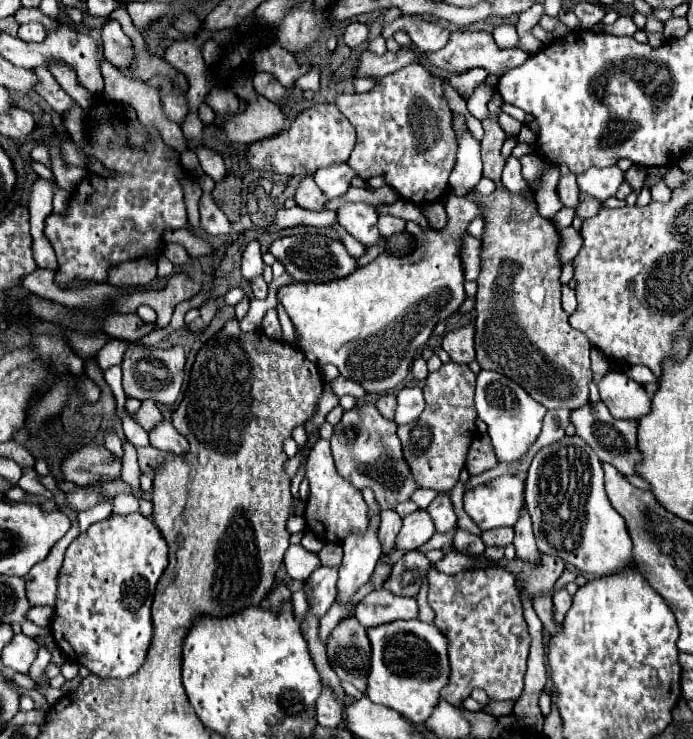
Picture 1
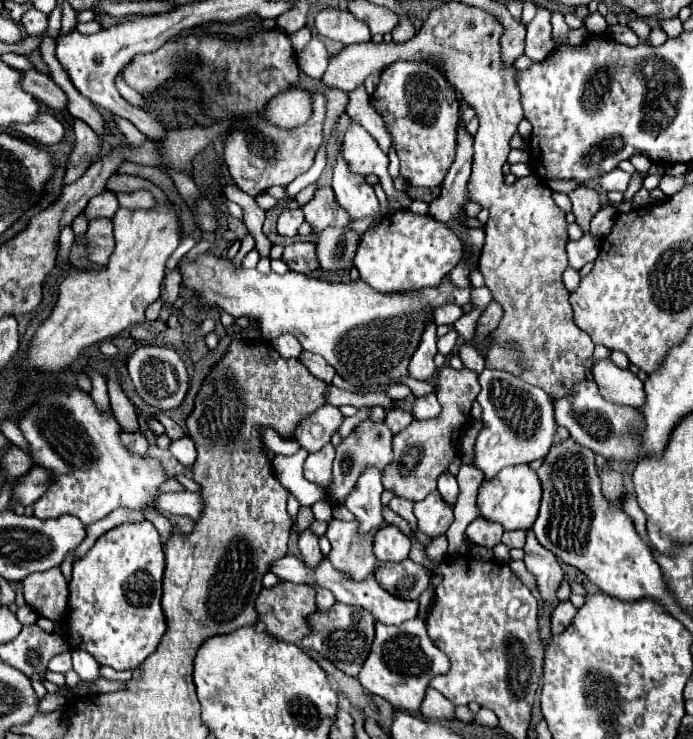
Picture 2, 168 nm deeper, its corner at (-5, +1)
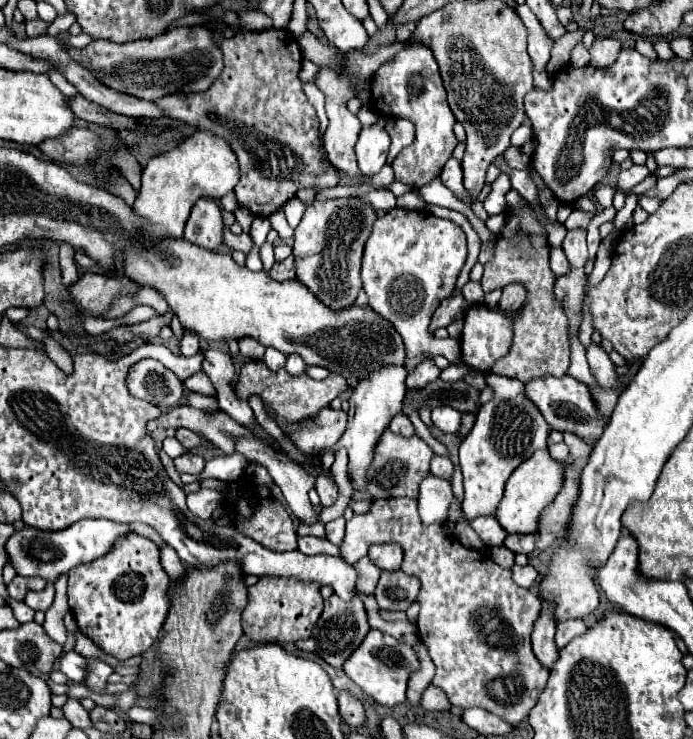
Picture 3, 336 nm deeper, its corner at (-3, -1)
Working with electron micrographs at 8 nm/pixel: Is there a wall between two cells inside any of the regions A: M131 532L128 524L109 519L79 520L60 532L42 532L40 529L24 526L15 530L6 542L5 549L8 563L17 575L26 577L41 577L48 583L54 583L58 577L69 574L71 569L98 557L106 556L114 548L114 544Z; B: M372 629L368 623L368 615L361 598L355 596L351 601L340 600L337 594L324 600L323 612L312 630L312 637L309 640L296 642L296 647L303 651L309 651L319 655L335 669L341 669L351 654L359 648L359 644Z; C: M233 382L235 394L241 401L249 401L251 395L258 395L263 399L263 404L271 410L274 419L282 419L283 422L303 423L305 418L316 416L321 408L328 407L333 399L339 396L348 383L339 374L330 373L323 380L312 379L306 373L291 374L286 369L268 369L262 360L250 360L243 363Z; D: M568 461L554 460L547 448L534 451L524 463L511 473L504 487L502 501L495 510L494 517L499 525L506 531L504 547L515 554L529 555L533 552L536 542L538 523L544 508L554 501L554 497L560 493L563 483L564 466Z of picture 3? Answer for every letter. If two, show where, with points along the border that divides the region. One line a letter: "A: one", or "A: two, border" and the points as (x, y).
A: one
B: one
C: one
D: two, border (507, 534), (527, 532), (535, 534)

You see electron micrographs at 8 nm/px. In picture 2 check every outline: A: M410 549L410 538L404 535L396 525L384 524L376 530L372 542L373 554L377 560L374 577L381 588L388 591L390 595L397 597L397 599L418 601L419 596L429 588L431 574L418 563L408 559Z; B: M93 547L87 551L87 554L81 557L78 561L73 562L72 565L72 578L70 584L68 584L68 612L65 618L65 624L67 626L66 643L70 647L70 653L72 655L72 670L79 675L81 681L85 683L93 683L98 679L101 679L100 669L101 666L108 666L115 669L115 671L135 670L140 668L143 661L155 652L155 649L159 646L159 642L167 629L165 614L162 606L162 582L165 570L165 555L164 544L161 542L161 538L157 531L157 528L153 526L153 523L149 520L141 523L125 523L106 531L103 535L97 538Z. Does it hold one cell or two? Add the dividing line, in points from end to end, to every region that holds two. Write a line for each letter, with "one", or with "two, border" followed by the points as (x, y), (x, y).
A: two, border (407, 558), (398, 561), (377, 562)
B: two, border (70, 650), (75, 648), (86, 650), (102, 665)

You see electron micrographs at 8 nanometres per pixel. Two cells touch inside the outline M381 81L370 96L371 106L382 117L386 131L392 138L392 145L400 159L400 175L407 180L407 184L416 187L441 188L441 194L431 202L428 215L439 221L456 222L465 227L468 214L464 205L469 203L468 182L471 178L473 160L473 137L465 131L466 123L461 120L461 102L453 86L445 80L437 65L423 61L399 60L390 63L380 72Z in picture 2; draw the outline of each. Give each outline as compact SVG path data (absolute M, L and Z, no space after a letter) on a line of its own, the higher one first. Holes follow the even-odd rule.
M399 60L395 63L390 63L385 69L380 72L381 81L379 81L379 86L375 89L373 96L370 96L371 106L375 108L378 115L382 117L386 131L389 131L392 138L392 145L395 146L395 150L400 159L400 175L407 180L407 184L411 184L416 187L432 188L438 187L443 184L443 180L447 176L449 169L456 157L456 147L458 141L458 124L461 120L461 102L454 91L453 86L445 80L442 73L439 72L437 65L423 61L404 61Z
M466 123L458 124L456 157L440 186L441 194L431 202L428 215L439 221L456 222L465 227L468 214L464 205L469 203L468 182L471 178L473 160L473 137L465 131Z

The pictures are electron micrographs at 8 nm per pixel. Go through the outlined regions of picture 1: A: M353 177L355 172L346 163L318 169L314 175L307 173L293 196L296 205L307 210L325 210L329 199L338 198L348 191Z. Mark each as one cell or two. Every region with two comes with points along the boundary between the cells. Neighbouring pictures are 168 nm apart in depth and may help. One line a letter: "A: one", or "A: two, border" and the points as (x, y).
A: two, border (313, 175), (312, 179), (315, 185), (329, 198)

